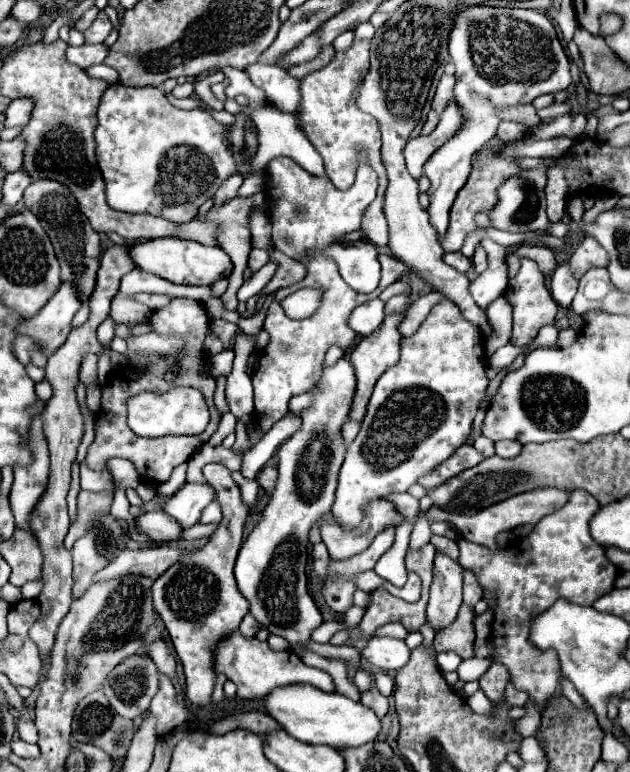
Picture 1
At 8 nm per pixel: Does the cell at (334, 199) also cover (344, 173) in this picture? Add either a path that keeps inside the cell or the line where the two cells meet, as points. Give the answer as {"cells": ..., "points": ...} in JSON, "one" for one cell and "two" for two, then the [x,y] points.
{"cells":"two","points":[[327,177],[330,183],[333,183],[339,190],[348,190],[354,184],[356,165],[358,165],[358,161],[360,158]]}

